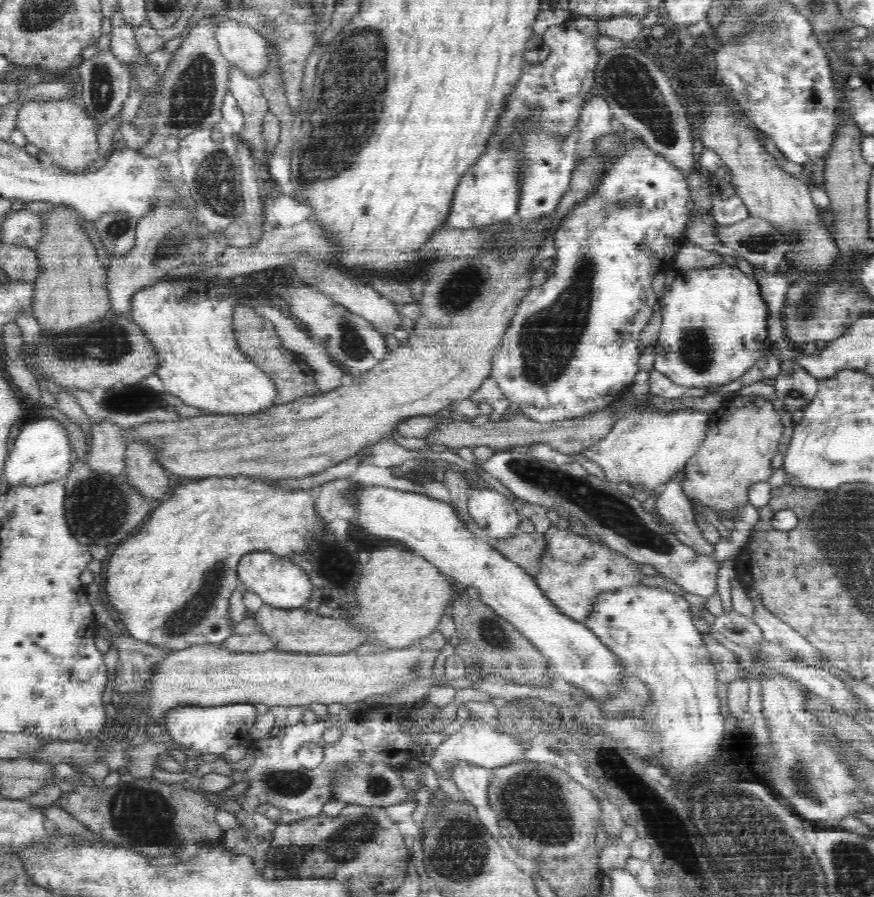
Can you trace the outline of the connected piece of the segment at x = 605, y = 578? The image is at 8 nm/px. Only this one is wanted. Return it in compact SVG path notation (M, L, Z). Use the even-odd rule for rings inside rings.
M552 524L545 533L546 548L542 557L541 570L535 576L537 583L553 600L553 603L574 620L584 623L593 610L601 594L614 592L626 587L642 585L648 577L640 572L640 563L625 554L606 546L605 543L558 529Z

